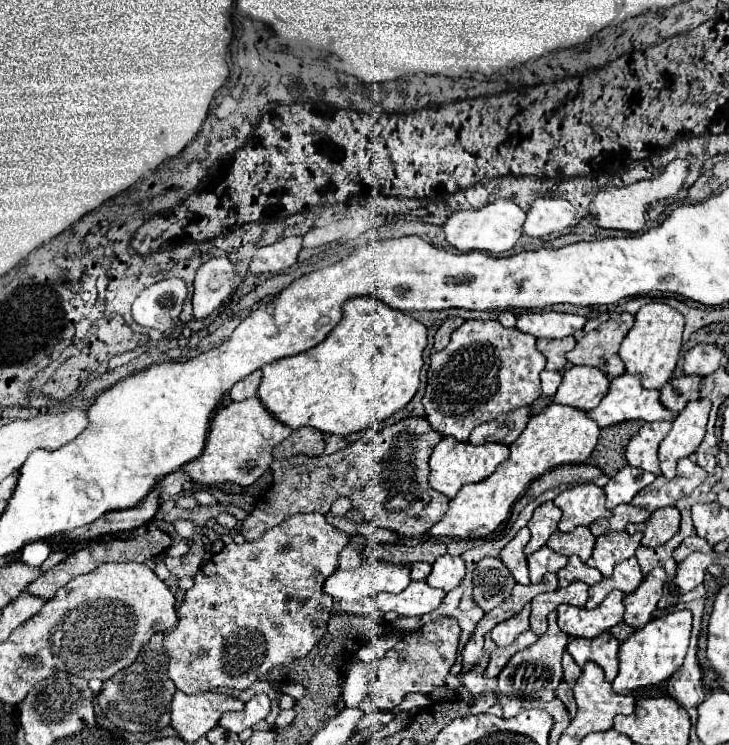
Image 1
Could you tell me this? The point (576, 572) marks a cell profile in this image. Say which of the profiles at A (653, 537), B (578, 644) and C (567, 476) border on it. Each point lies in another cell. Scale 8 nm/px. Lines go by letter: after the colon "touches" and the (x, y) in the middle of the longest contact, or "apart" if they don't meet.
A: apart
B: apart
C: apart

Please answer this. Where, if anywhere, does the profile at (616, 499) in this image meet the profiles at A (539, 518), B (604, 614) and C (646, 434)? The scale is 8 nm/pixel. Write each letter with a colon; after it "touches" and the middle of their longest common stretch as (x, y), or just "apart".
A: apart
B: apart
C: touches (642, 468)

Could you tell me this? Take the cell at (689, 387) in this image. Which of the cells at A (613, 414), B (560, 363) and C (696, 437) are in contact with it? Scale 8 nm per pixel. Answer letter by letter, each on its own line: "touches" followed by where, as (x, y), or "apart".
A: touches (664, 405)
B: apart
C: touches (686, 404)

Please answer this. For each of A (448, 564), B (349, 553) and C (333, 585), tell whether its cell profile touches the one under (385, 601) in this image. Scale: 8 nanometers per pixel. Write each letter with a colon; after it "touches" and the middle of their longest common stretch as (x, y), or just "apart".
A: touches (435, 586)
B: apart
C: touches (393, 592)

